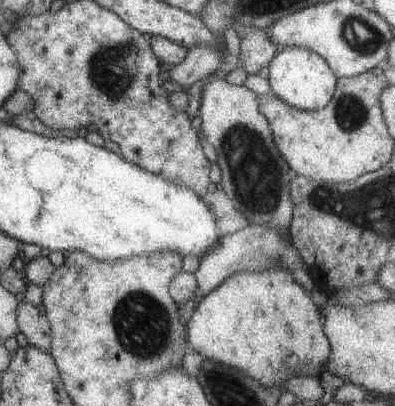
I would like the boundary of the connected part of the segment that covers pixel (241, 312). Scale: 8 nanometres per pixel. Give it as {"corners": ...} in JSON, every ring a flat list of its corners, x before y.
{"corners":[[274,266,264,272,235,272,233,275,226,277,215,289,212,289,195,305,191,320,186,325,185,339,187,341,188,351,195,351,195,353,202,355,204,359,216,361,217,363,235,368,239,372,250,375,263,387,270,388,271,386,277,386,283,389,281,385,287,378,291,378,292,376,318,376,323,365,328,360,331,353,331,346,329,338,326,336,322,320,323,315,311,300,310,292,294,280,291,272,284,268]]}

